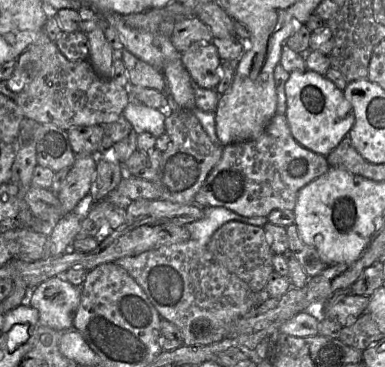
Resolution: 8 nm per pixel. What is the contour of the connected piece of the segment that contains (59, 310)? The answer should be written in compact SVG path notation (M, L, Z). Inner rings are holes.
M51 277L33 289L30 306L39 313L39 325L66 332L73 328L73 319L81 300L81 286Z

